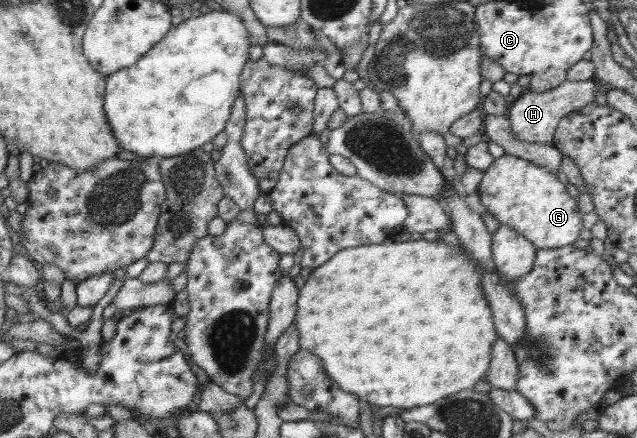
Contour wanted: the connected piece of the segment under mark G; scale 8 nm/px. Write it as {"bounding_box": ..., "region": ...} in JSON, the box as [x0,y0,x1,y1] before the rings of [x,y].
{"bounding_box":[478,153,583,249],"region":[[[506,153],[496,158],[484,173],[478,196],[485,211],[494,215],[500,225],[510,225],[537,249],[572,246],[579,240],[583,213],[572,189],[561,183],[555,173]]]}

